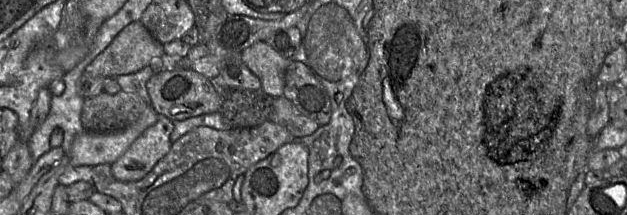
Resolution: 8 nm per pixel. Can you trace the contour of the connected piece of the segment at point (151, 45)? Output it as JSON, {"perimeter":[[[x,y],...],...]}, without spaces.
{"perimeter":[[[141,20],[123,28],[110,45],[85,68],[81,81],[102,76],[116,77],[135,73],[150,65],[153,58],[165,54],[164,46],[156,40]]]}

